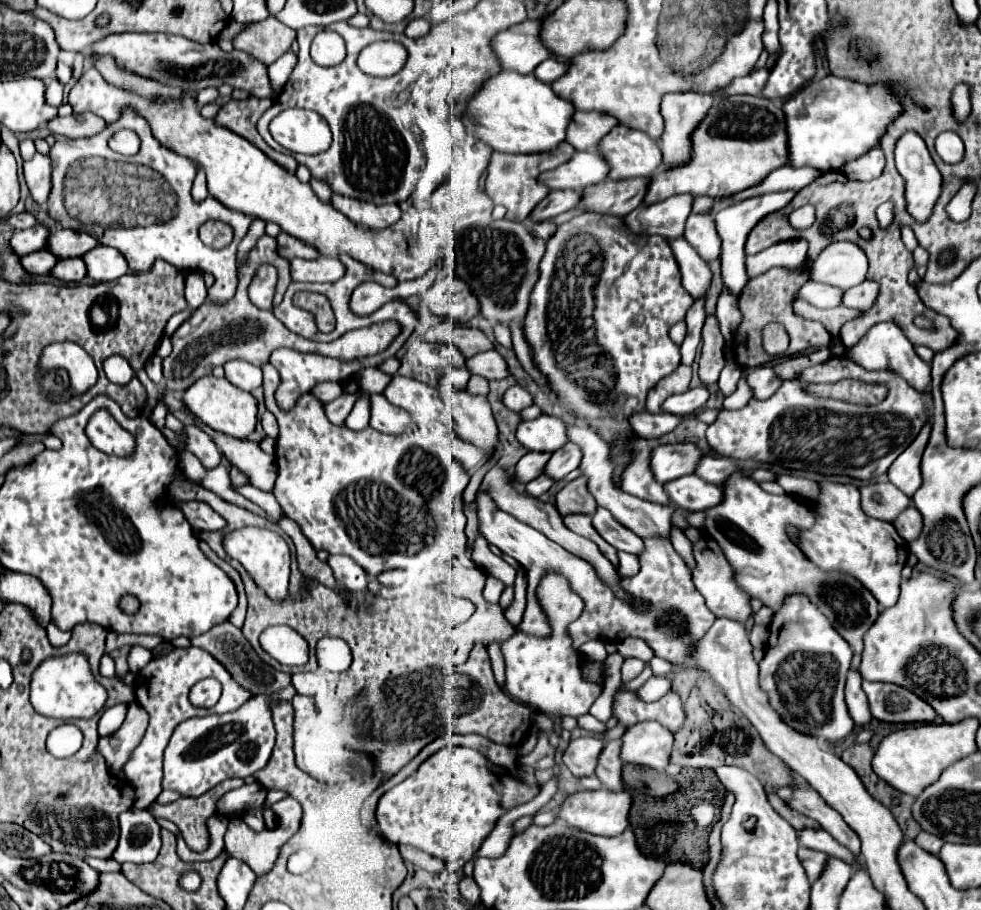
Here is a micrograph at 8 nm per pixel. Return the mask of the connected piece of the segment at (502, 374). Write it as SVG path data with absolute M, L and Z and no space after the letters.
M497 351L479 353L467 359L467 367L473 375L483 375L487 379L505 379L509 377L509 365Z

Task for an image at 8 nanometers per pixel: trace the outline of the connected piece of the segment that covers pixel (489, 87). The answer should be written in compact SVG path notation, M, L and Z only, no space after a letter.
M501 71L499 75L491 77L481 89L479 93L469 101L465 117L453 117L451 125L459 127L459 133L465 135L467 131L471 131L473 137L485 141L487 145L491 145L495 151L503 151L503 153L545 153L545 151L553 151L555 147L559 147L559 143L565 141L565 131L573 119L575 107L571 105L571 101L561 99L553 93L551 85L541 83L535 75L521 75L515 71Z

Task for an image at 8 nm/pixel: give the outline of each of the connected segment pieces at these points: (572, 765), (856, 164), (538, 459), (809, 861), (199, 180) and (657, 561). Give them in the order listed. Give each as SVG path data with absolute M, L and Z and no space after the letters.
M579 737L573 739L563 753L563 763L571 769L575 777L591 777L595 773L599 753L603 751L603 739L599 737Z
M871 149L871 153L865 153L863 157L847 163L843 167L843 173L853 181L871 181L881 175L885 167L885 155L881 149Z
M529 451L529 453L517 463L517 467L515 467L515 477L517 477L521 483L529 483L529 481L537 479L537 477L543 473L543 469L545 469L545 465L547 465L549 459L551 459L551 453L535 453L535 451Z
M801 847L799 849L799 861L803 865L803 869L807 871L807 877L809 881L817 881L827 865L827 859L829 855L827 853L821 853L821 851L813 851L813 849L807 849L807 847Z
M199 169L199 171L197 171L197 177L195 177L195 181L193 181L193 199L195 199L195 201L203 201L207 195L209 195L209 191L207 191L205 173L203 173L203 169Z
M477 493L477 507L479 507L479 531L487 537L487 541L491 545L497 545L503 553L507 553L515 561L519 561L525 569L527 579L529 579L527 607L523 613L523 621L519 625L519 629L525 635L529 635L529 637L549 637L551 635L551 627L545 619L545 613L541 611L537 597L529 595L529 591L535 591L535 587L539 585L541 577L547 571L559 571L569 579L571 587L585 601L585 609L579 615L579 619L575 619L567 627L567 633L573 641L575 651L591 639L621 643L627 637L639 637L653 649L655 657L661 657L673 665L693 667L693 659L691 659L693 643L703 639L703 635L713 625L715 615L707 609L703 595L699 595L699 591L695 589L695 585L691 581L691 569L687 567L683 557L673 549L669 539L665 539L665 537L643 539L645 549L641 553L641 571L633 577L621 577L621 581L623 581L621 587L625 593L649 603L647 611L639 611L631 603L619 599L613 593L613 589L607 587L605 581L597 575L597 571L591 563L565 551L561 545L547 539L543 533L535 531L533 527L503 513L491 501L491 497L487 497L485 493Z

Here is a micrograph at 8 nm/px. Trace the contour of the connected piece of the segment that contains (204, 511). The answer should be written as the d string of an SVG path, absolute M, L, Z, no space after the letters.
M189 501L177 505L183 509L185 519L191 523L195 531L221 531L227 525L227 521L219 513L215 513L209 505L201 501Z

